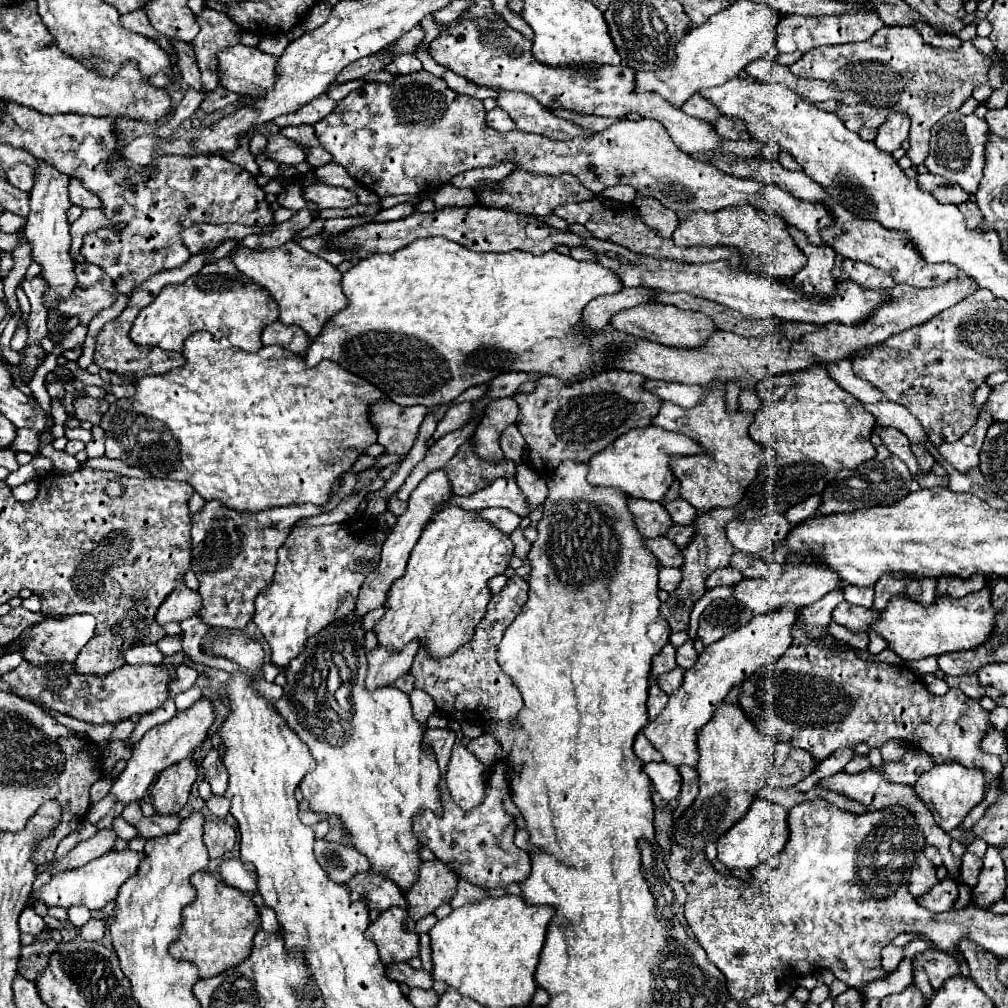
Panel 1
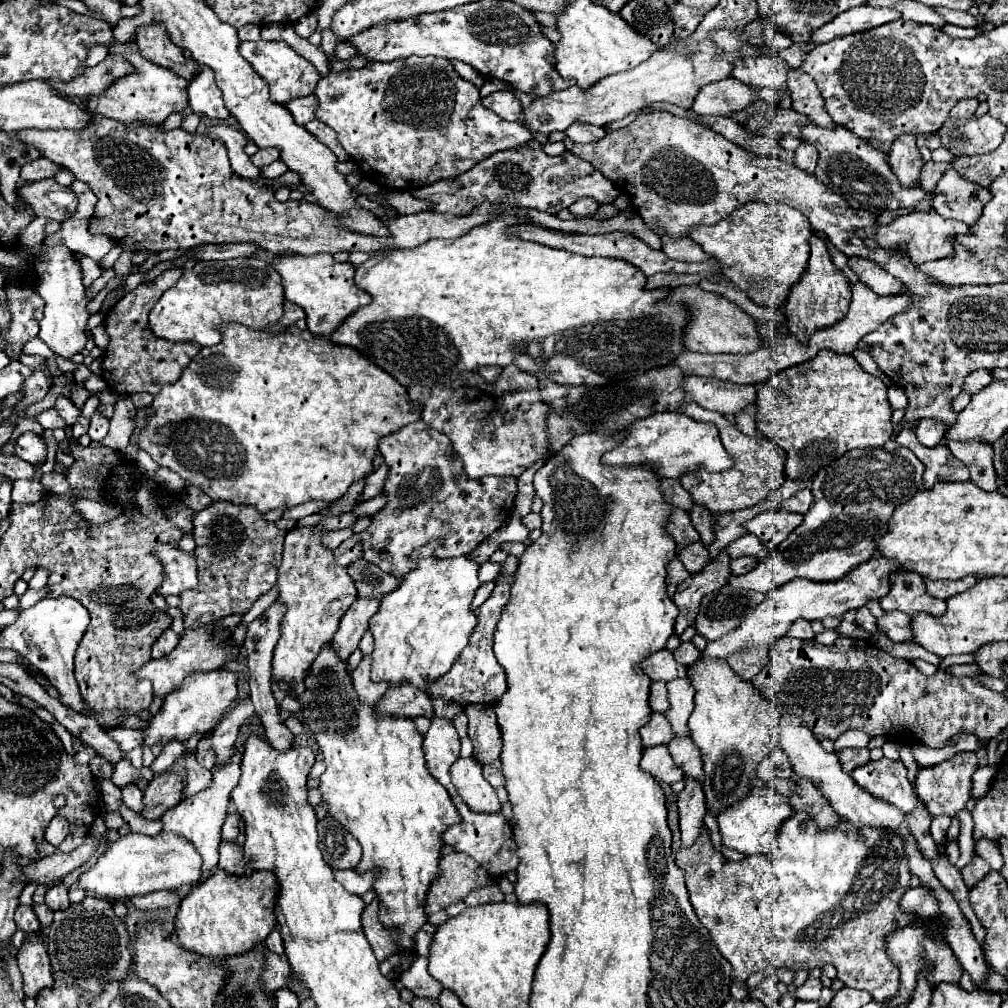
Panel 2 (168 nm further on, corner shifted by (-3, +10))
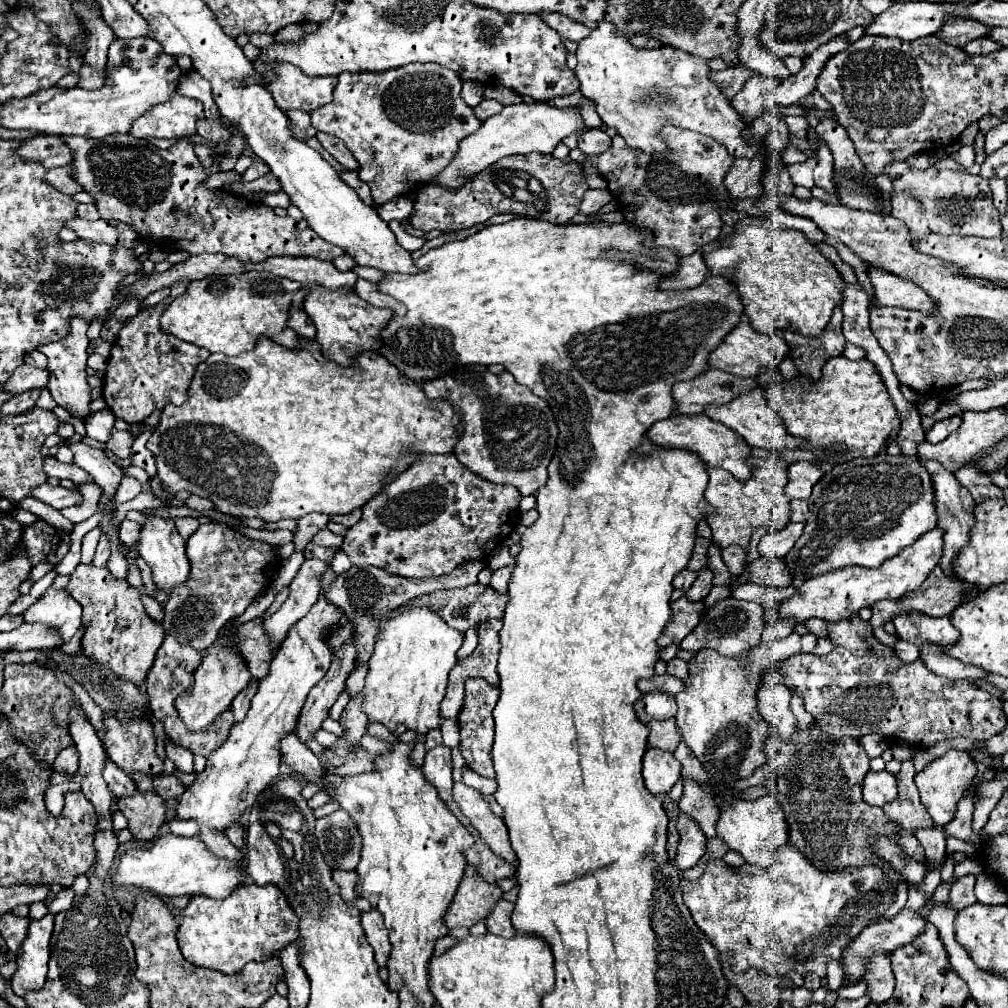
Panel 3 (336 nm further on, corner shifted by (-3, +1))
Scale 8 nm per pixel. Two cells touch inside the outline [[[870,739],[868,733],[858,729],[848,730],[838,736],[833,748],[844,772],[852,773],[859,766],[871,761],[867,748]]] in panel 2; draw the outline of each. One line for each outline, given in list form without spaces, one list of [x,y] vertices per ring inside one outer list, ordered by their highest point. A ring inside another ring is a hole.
[[[851,729],[838,736],[838,739],[834,742],[834,751],[840,752],[842,748],[863,747],[866,748],[870,742],[871,736],[868,733]]]
[[[863,747],[842,748],[836,752],[840,766],[846,773],[852,773],[853,770],[868,764],[870,762],[869,749]]]

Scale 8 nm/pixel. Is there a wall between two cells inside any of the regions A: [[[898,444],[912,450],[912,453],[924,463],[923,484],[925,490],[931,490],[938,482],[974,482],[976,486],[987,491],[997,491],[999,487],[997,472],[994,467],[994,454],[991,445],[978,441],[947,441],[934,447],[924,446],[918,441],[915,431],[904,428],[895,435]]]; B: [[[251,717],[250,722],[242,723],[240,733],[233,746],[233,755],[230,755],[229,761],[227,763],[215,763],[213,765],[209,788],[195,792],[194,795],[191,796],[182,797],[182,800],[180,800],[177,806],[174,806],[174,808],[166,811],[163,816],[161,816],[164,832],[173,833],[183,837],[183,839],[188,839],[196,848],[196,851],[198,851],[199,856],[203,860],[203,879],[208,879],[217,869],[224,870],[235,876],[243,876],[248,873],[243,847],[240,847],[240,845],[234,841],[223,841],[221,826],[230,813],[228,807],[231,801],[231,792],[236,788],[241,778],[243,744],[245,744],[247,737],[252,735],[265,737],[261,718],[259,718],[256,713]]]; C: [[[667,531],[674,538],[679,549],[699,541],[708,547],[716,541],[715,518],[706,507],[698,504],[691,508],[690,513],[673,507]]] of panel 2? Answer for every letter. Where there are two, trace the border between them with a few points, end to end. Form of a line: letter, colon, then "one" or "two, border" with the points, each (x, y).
A: two, border (945, 444), (949, 451), (966, 468), (970, 480)
B: two, border (223, 841), (218, 847), (217, 864), (219, 868)
C: two, border (689, 513), (691, 523), (701, 540)

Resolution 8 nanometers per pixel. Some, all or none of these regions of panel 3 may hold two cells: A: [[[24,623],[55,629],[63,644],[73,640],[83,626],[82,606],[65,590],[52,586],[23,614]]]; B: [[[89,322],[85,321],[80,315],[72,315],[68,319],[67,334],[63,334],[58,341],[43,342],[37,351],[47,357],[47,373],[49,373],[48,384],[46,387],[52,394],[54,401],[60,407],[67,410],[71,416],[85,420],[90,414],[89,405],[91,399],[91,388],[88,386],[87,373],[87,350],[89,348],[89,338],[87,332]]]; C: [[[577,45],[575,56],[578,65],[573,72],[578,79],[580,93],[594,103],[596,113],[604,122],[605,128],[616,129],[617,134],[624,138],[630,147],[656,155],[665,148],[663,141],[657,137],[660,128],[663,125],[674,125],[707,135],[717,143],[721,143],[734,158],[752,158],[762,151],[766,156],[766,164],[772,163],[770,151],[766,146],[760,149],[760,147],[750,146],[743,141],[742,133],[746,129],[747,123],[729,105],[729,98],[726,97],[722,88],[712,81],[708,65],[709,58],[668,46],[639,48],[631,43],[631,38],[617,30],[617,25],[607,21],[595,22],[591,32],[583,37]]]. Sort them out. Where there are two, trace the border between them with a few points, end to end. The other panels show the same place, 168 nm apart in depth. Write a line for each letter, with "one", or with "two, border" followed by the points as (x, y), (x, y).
A: one
B: one
C: one

